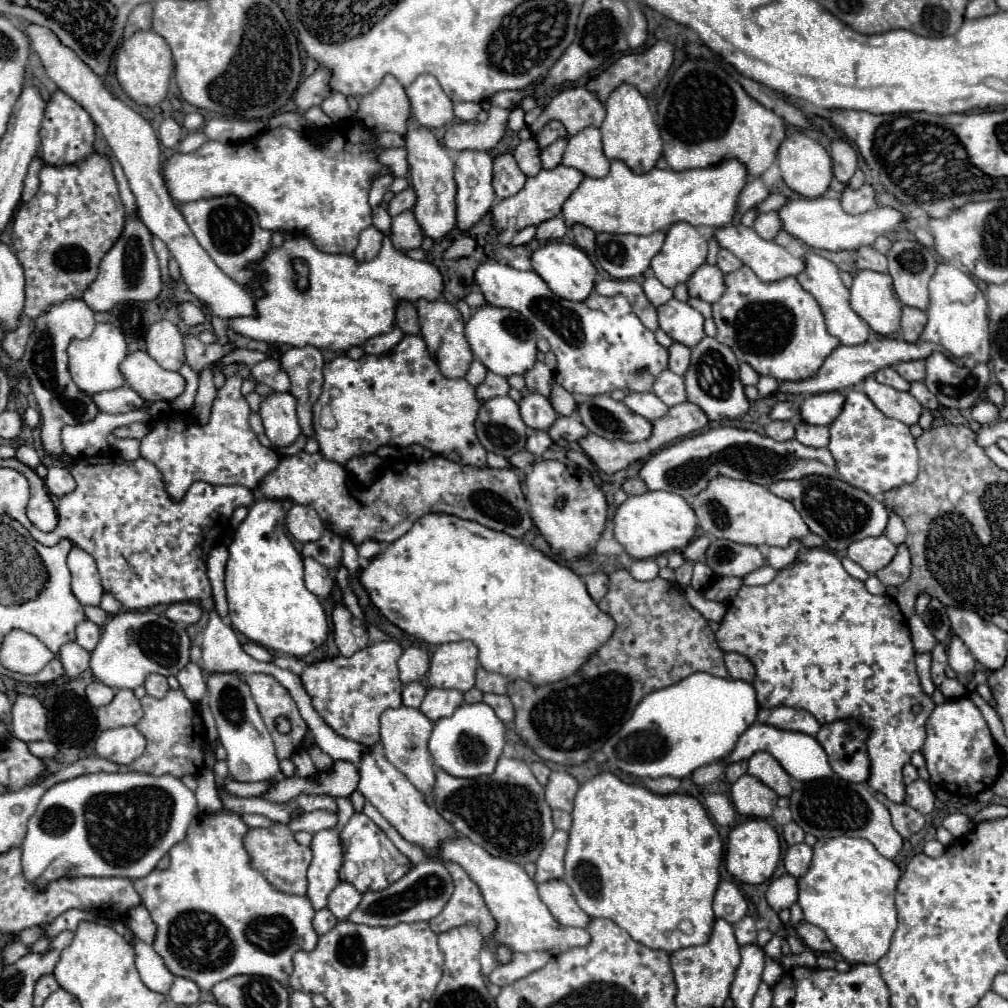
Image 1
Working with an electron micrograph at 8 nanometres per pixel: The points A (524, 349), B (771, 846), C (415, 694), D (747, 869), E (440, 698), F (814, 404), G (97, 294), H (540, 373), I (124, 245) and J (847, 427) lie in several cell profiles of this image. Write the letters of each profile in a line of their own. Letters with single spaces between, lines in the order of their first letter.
A
B D
C
E
F
G I
H
J

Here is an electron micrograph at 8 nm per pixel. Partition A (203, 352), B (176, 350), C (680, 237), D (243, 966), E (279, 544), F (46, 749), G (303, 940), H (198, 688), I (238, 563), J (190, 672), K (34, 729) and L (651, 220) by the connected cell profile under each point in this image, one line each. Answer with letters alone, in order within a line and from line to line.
A
B
C
D G
E I
F
H J
K
L

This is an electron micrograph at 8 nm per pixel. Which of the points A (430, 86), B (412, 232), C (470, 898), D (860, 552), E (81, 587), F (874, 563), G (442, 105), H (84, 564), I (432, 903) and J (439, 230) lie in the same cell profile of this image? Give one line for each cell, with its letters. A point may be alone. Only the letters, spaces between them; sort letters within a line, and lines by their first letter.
A G
B
C
D F
E H
I
J

